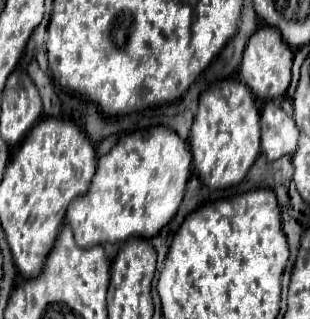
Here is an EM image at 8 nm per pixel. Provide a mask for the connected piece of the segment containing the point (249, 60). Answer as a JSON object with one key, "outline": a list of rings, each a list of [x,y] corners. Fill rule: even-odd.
{"outline":[[[262,25],[254,31],[254,35],[248,39],[244,49],[244,59],[240,65],[240,79],[248,83],[250,91],[258,99],[278,99],[286,93],[290,85],[290,69],[292,69],[292,49],[280,39],[280,31],[276,27]]]}

